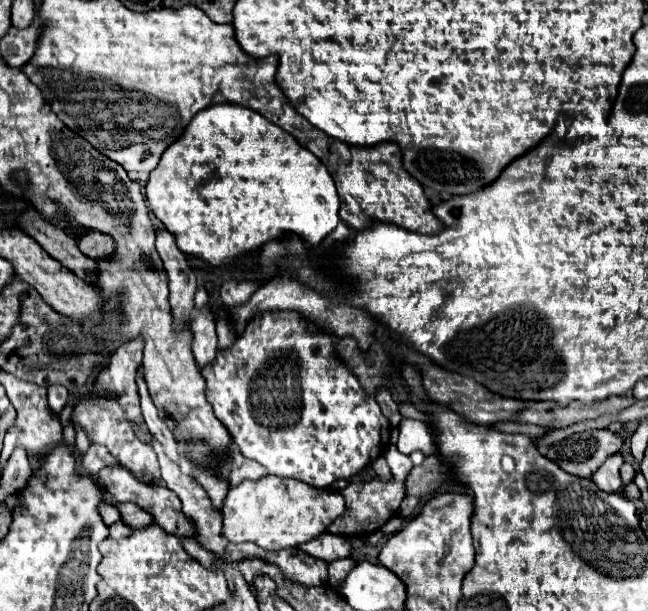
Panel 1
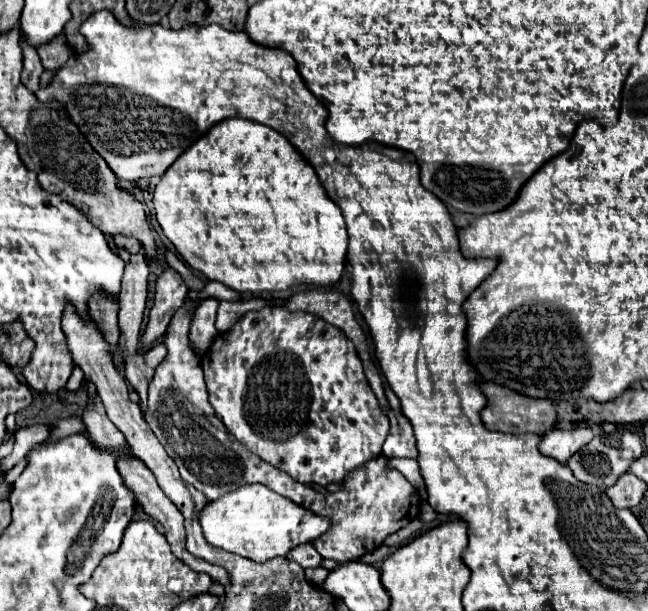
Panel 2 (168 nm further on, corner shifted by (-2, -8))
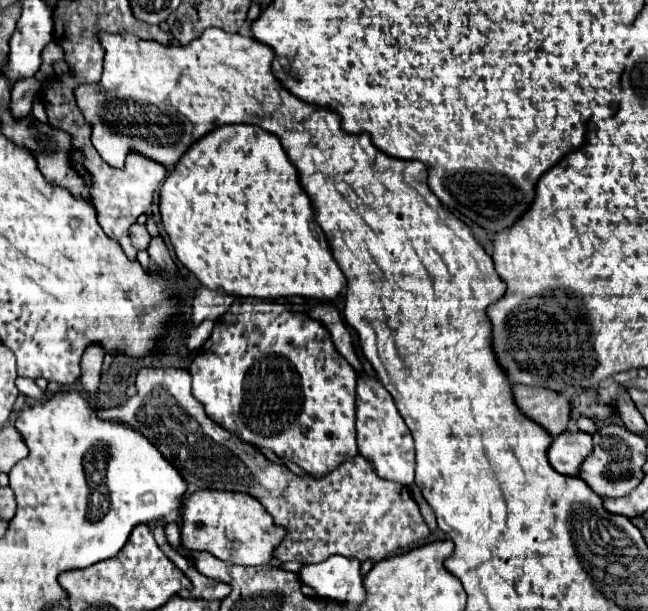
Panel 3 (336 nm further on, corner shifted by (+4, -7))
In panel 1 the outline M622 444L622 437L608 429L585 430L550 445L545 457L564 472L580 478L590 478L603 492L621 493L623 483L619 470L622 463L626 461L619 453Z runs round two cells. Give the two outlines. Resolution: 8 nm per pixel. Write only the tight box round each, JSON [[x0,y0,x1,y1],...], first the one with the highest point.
[[545,429,622,478],[590,453,626,493]]

